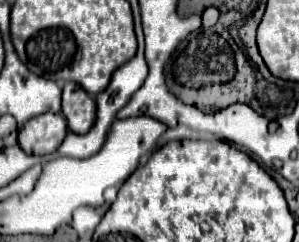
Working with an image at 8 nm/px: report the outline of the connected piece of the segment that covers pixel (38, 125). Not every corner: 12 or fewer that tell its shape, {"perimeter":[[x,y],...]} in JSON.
{"perimeter":[[58,112],[32,118],[18,130],[26,154],[46,156],[68,134]]}

